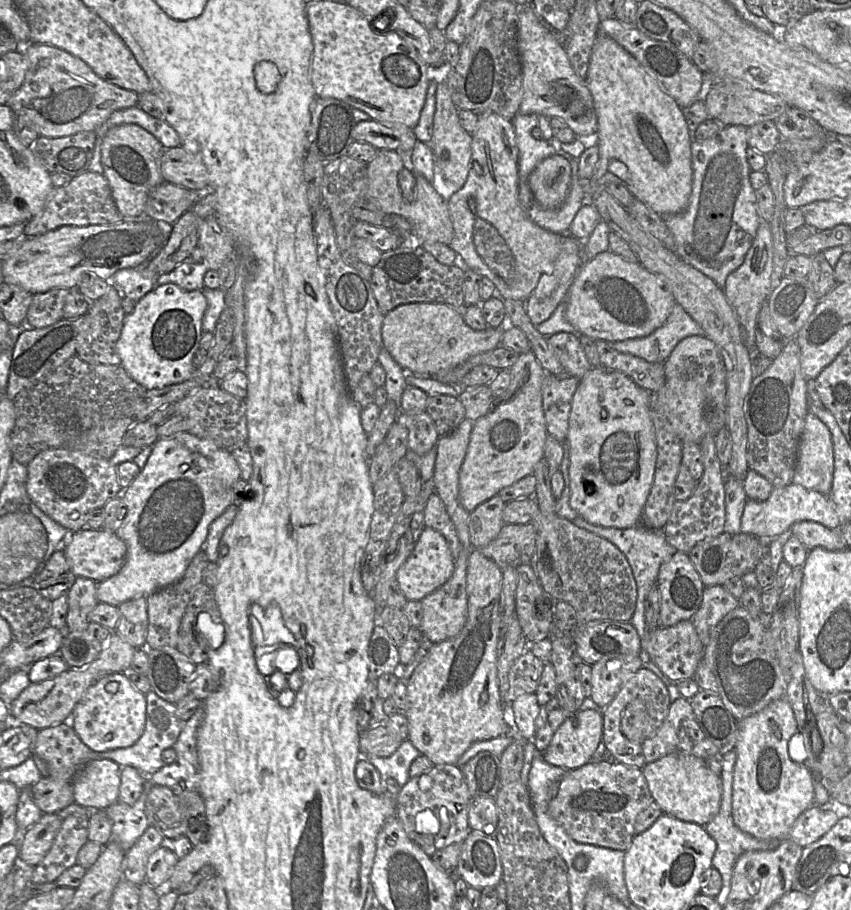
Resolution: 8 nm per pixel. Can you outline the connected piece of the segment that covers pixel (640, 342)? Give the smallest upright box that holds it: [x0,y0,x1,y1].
[608,303,704,363]

